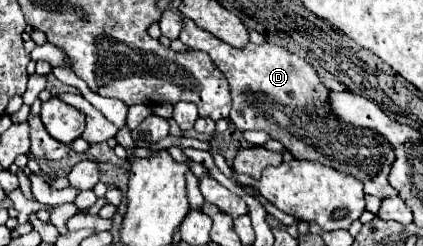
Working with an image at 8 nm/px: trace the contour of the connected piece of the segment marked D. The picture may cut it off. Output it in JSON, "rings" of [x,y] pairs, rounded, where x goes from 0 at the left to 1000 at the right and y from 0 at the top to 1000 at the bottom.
{"rings":[[[449,73],[435,81],[426,163],[454,195],[496,220],[501,252],[530,293],[548,366],[548,455],[544,496],[563,528],[624,528],[643,569],[657,569],[700,650],[723,642],[785,675],[799,699],[837,707],[861,748],[861,789],[889,797],[898,813],[941,797],[941,780],[917,748],[917,699],[931,659],[931,602],[875,537],[875,520],[827,520],[809,504],[780,455],[780,358],[771,358],[733,252],[681,211],[652,179],[596,179],[577,195],[553,195],[530,179],[492,122],[468,114]]]}

